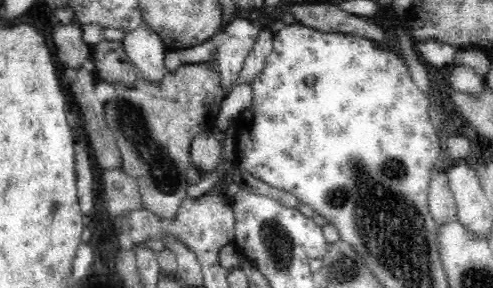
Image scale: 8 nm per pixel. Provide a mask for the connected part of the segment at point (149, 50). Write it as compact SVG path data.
M147 23L125 33L125 51L137 69L139 81L161 83L163 75L169 71L165 67L165 41L159 33L149 29Z

